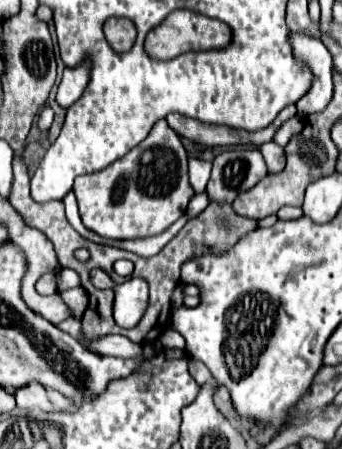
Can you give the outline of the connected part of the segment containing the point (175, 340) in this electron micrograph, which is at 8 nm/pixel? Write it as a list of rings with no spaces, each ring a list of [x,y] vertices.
[[[167,329],[159,337],[159,341],[163,343],[163,347],[169,347],[169,349],[185,349],[185,339],[177,331],[173,331],[173,329]]]

